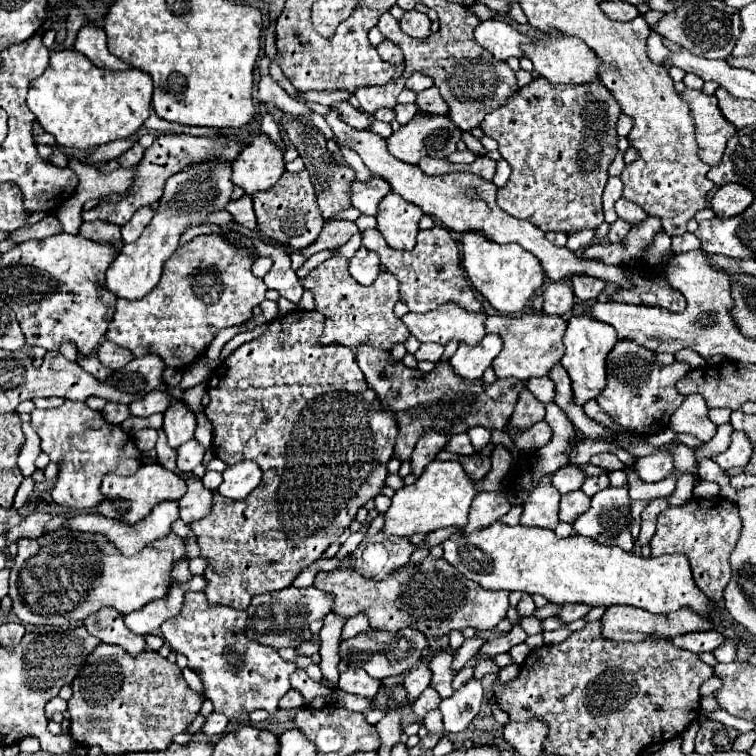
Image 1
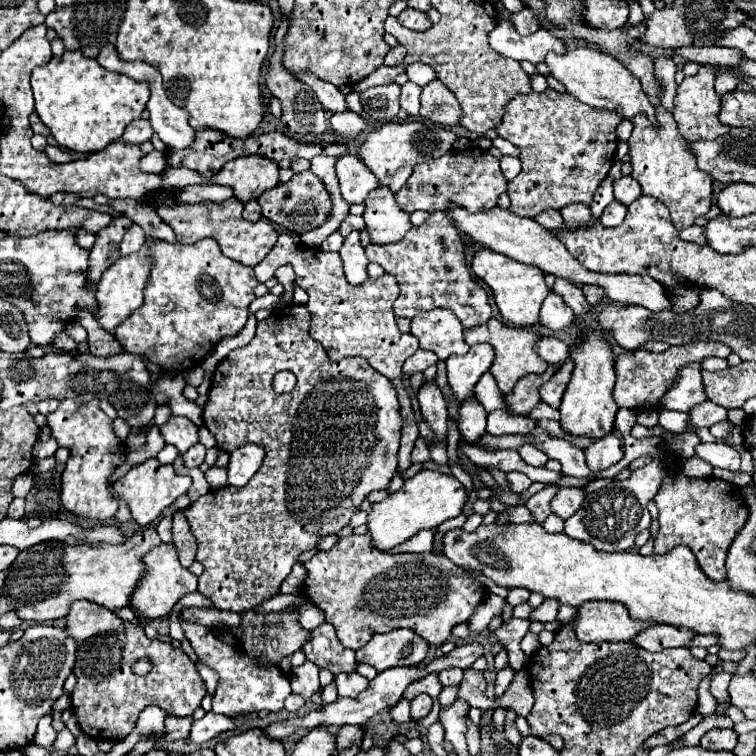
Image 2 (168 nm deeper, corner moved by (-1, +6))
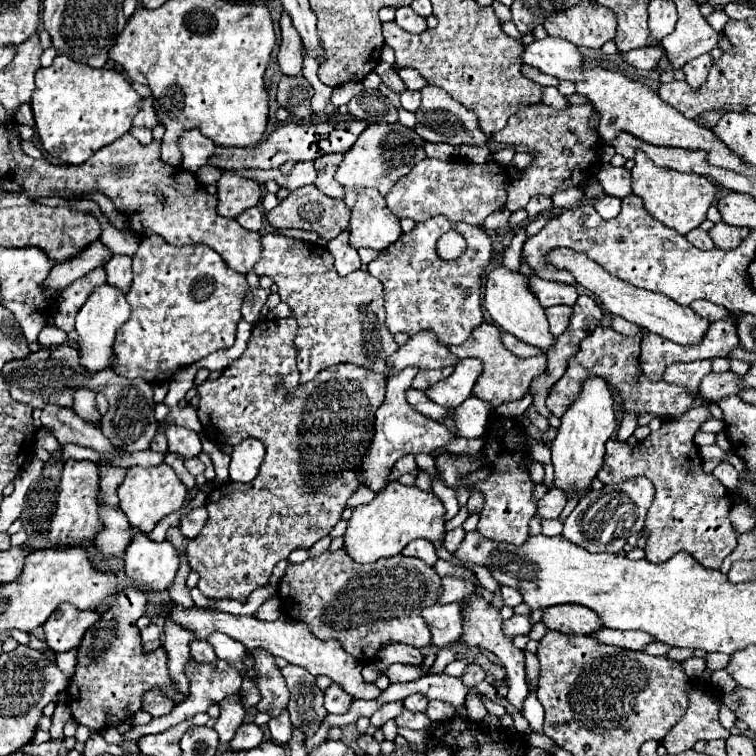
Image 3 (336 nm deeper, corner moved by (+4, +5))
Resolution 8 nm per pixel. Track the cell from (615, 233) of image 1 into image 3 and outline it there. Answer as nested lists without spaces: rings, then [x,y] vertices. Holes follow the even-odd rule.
[[[603,195],[603,197],[593,201],[593,207],[597,209],[597,213],[603,219],[613,219],[619,213],[619,209],[621,209],[621,199],[611,197],[611,195]]]

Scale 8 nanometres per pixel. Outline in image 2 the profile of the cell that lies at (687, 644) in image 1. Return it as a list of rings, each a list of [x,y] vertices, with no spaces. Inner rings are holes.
[[[656,624],[652,628],[646,628],[640,632],[632,642],[640,648],[646,648],[650,652],[660,652],[664,648],[676,648],[676,646],[688,646],[694,638],[694,632],[688,632],[688,628],[672,628],[670,624]]]

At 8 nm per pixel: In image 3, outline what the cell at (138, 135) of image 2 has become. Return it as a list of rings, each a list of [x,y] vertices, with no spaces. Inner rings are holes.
[[[147,97],[147,99],[143,99],[143,101],[139,103],[139,113],[135,115],[133,125],[135,125],[135,127],[147,127],[147,129],[151,129],[151,127],[155,127],[155,125],[157,125],[155,109],[153,109],[153,103],[151,103],[151,99],[149,99],[149,97]]]

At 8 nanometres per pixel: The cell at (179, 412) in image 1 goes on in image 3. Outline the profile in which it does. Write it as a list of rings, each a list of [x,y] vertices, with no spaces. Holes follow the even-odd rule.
[[[167,425],[165,433],[169,439],[169,451],[171,453],[179,453],[185,459],[197,457],[201,453],[201,439],[195,431],[179,427],[179,425]]]

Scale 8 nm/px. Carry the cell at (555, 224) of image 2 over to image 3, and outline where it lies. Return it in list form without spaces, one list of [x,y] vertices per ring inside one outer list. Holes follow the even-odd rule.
[[[533,197],[525,209],[527,209],[529,217],[535,219],[537,215],[549,215],[553,211],[553,203],[549,197]]]

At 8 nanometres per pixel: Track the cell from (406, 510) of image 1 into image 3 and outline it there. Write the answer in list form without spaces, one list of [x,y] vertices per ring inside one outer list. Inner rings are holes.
[[[391,481],[369,503],[355,507],[343,535],[343,551],[357,563],[375,563],[383,557],[399,555],[407,543],[415,539],[427,539],[435,543],[435,547],[443,547],[443,511],[443,503],[435,495],[419,491],[417,487],[405,487],[399,481]]]

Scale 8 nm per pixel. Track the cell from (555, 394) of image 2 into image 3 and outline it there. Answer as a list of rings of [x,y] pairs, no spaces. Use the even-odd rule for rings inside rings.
[[[597,327],[591,335],[587,335],[583,339],[581,349],[569,361],[565,375],[553,385],[553,389],[547,397],[549,411],[555,417],[561,417],[569,409],[569,405],[575,401],[575,397],[579,395],[579,389],[583,385],[583,379],[587,379],[589,375],[597,375],[615,387],[615,391],[623,399],[623,403],[621,403],[623,413],[635,413],[635,415],[651,413],[657,419],[671,421],[671,419],[679,419],[683,413],[687,413],[687,409],[693,409],[695,405],[709,403],[699,391],[687,393],[687,389],[679,387],[679,385],[669,385],[665,381],[657,381],[657,383],[647,381],[647,377],[643,377],[643,373],[639,369],[639,361],[637,361],[639,359],[639,343],[641,343],[641,333],[627,337],[627,335],[613,331],[611,327]]]

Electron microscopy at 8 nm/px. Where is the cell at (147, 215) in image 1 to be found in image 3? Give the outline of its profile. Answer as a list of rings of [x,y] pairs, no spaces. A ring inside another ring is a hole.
[[[113,255],[111,261],[105,265],[105,273],[107,273],[107,283],[111,287],[117,287],[123,293],[127,293],[133,281],[131,259],[127,255]]]

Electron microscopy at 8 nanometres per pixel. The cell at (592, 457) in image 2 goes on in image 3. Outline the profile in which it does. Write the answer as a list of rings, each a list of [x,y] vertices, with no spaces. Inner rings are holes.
[[[701,405],[687,411],[677,421],[665,421],[659,431],[653,431],[635,447],[617,439],[607,441],[605,465],[597,475],[601,483],[609,485],[627,481],[629,477],[647,477],[655,485],[655,501],[647,511],[643,527],[649,533],[645,559],[651,563],[663,563],[675,553],[687,551],[703,567],[719,569],[723,559],[737,545],[737,533],[729,521],[731,497],[713,475],[703,471],[699,447],[693,443],[693,435],[707,419],[709,409]]]

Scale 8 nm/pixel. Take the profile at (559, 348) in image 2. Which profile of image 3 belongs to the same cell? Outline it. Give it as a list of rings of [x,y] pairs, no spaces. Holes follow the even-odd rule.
[[[501,331],[501,341],[503,341],[503,345],[505,345],[511,353],[515,353],[515,355],[519,355],[519,357],[539,355],[539,349],[535,349],[535,347],[527,345],[527,343],[523,343],[523,341],[519,341],[517,337],[513,337],[513,335],[505,333],[505,331]]]

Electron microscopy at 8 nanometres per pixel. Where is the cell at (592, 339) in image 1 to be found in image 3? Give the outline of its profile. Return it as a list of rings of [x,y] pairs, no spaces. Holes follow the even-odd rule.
[[[591,375],[583,383],[577,401],[561,417],[557,439],[551,443],[553,465],[555,465],[553,487],[561,489],[567,495],[567,499],[571,499],[577,493],[587,493],[591,489],[591,483],[597,477],[597,471],[603,467],[605,443],[613,435],[615,427],[617,423],[613,413],[611,391],[601,377]]]

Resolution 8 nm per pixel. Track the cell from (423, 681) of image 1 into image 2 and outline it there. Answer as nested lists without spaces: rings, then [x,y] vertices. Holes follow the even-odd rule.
[[[400,698],[398,704],[390,710],[390,716],[392,716],[396,722],[408,722],[408,720],[410,720],[410,700]]]

